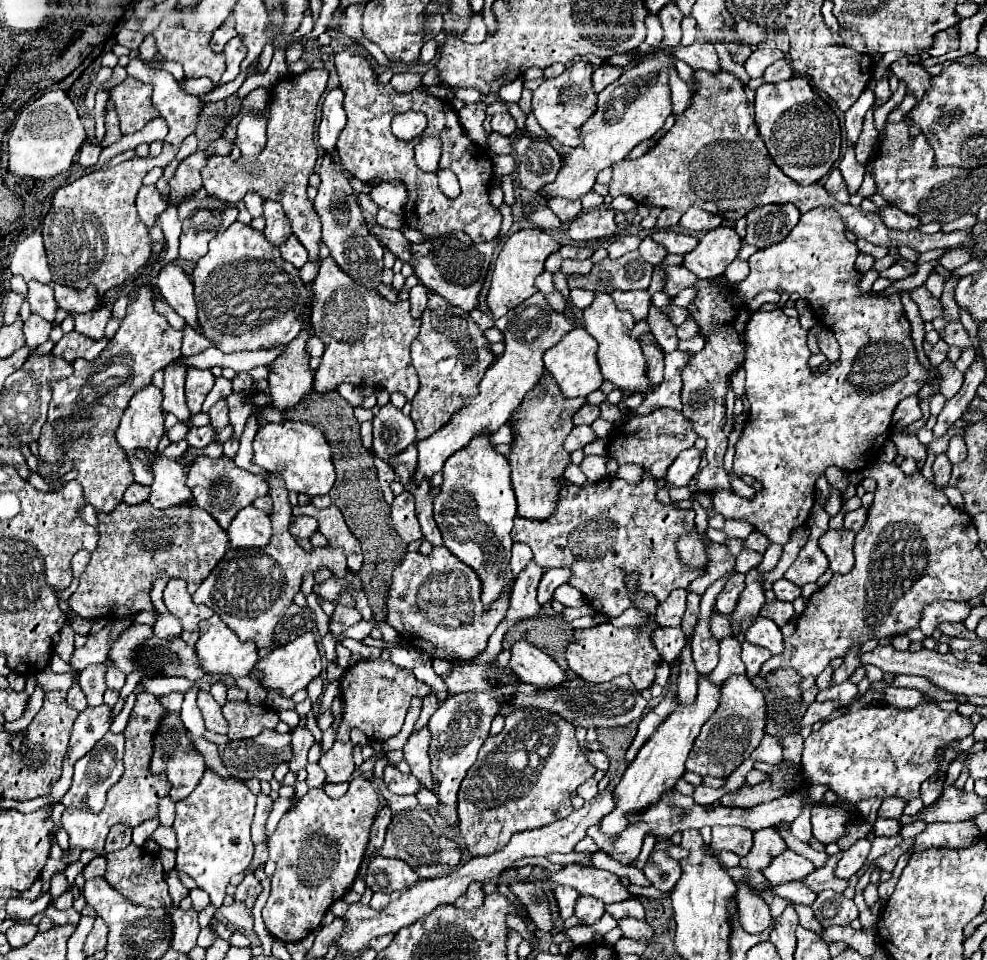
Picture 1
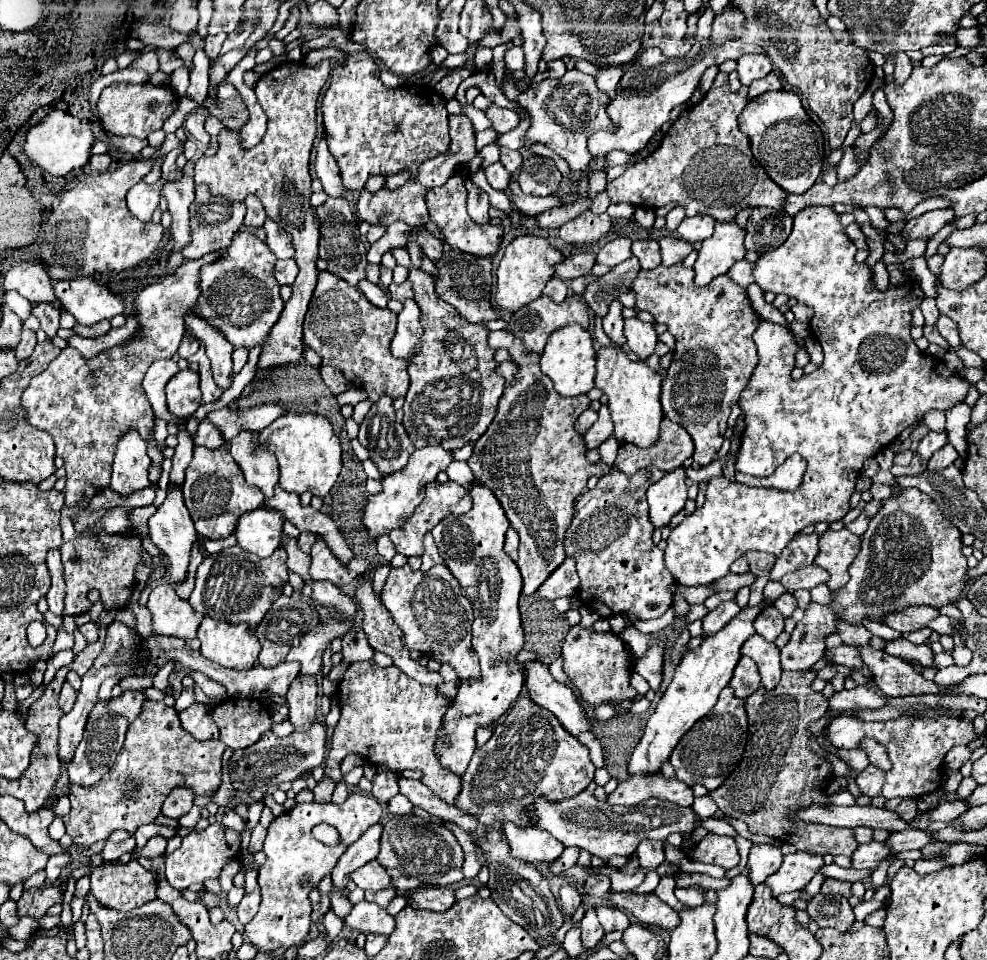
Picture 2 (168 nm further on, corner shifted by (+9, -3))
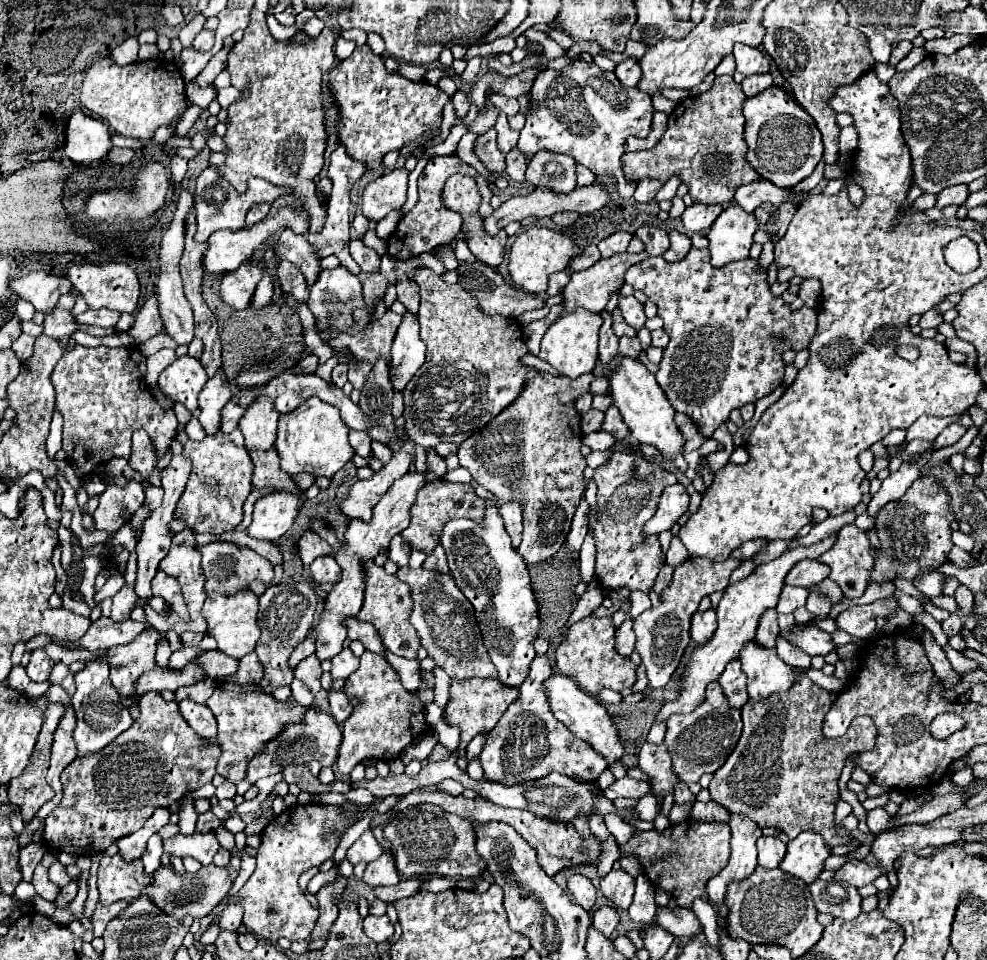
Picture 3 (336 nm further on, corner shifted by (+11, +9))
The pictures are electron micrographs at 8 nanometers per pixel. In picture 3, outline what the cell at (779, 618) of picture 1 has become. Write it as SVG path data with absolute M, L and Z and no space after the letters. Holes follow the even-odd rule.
M768 608L768 612L764 612L764 616L760 618L758 630L756 630L756 642L762 646L776 646L776 636L778 636L778 612L776 608Z

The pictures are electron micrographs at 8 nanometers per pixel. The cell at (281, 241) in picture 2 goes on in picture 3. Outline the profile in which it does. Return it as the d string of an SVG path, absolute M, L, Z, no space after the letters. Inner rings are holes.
M292 230L280 232L280 238L274 244L274 252L280 260L290 260L292 264L296 264L306 276L308 286L312 286L312 282L318 278L320 256L304 236L296 236Z

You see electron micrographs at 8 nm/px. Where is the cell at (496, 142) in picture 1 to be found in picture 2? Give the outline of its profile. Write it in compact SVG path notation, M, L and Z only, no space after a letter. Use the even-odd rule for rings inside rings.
M500 148L500 162L502 162L502 166L510 172L510 174L514 174L518 168L520 168L520 164L522 164L522 154L520 152L514 152L514 150L508 150L508 148Z

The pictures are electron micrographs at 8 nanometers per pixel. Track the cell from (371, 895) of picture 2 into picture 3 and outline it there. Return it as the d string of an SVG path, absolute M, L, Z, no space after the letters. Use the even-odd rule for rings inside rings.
M384 852L380 856L380 860L374 860L372 864L366 866L364 870L364 882L370 888L378 888L378 886L394 886L400 882L400 876L396 872L394 860L388 852Z

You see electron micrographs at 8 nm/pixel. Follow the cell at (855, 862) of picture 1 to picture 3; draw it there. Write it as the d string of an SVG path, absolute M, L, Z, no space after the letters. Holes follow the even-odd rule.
M906 824L904 828L892 828L892 830L884 830L884 832L876 834L874 836L874 842L872 842L870 854L874 856L874 860L878 860L878 864L882 868L886 868L886 874L890 884L896 887L898 885L898 879L894 871L894 860L902 852L918 850L918 848L924 848L924 846L944 846L944 844L952 844L952 842L958 842L960 840L960 834L962 834L962 830L930 830L924 824Z

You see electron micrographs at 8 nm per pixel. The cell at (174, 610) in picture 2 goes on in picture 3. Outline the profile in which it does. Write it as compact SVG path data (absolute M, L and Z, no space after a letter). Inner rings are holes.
M158 572L152 580L152 594L164 598L170 604L172 612L176 612L182 620L188 620L188 610L186 610L186 604L182 600L182 592L180 592L176 578L166 576L164 572Z

